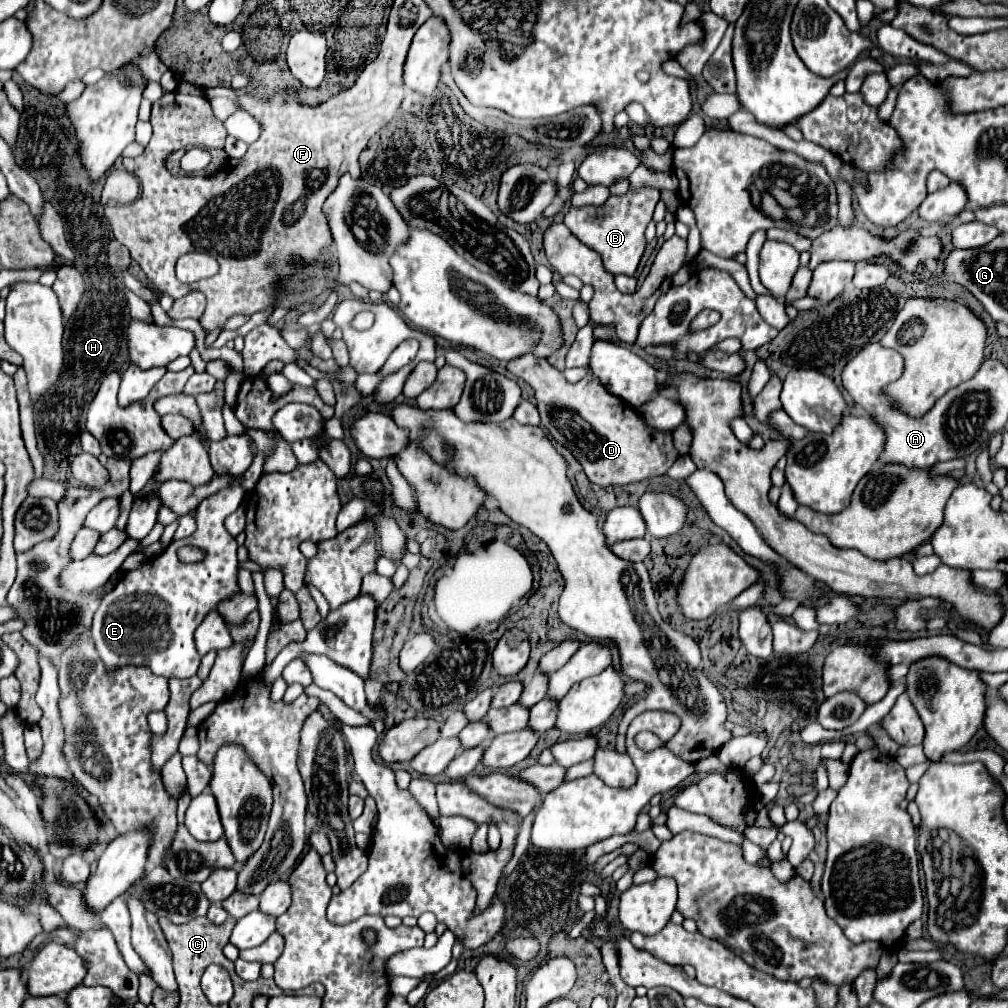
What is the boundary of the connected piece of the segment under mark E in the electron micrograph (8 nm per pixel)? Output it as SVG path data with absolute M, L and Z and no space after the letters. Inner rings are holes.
M230 483L224 491L216 491L216 495L210 495L208 499L204 499L198 509L196 509L196 531L186 537L186 539L178 539L172 541L164 553L160 553L154 559L148 559L140 569L134 571L126 571L122 573L122 577L118 579L116 587L112 589L112 593L108 593L96 615L92 621L92 637L94 637L94 645L98 655L102 657L106 669L108 667L124 667L124 665L146 665L152 669L152 673L162 675L162 677L192 677L198 671L200 665L200 655L194 649L194 631L196 627L202 623L202 619L208 615L208 611L216 609L216 605L224 599L228 599L230 595L238 593L238 583L236 583L236 571L238 571L238 557L236 557L236 539L226 531L224 527L224 519L228 515L232 515L238 505L242 503L246 491L244 487ZM186 543L198 543L200 549L206 549L206 559L200 563L182 563L176 555L176 551L180 547L184 547Z

